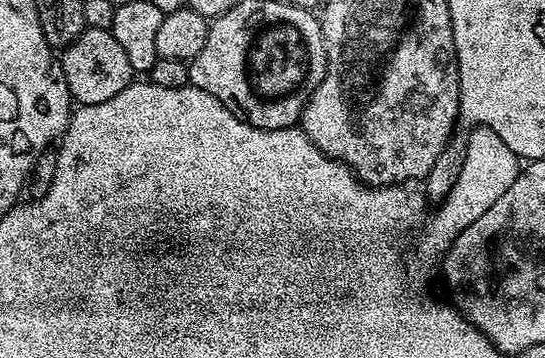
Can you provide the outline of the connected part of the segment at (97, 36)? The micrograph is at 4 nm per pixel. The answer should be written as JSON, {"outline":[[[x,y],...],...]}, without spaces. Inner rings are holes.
{"outline":[[[83,30],[72,45],[61,51],[60,61],[71,99],[78,106],[104,104],[104,100],[112,100],[116,92],[124,92],[136,78],[132,64],[128,64],[128,55],[109,30]]]}

